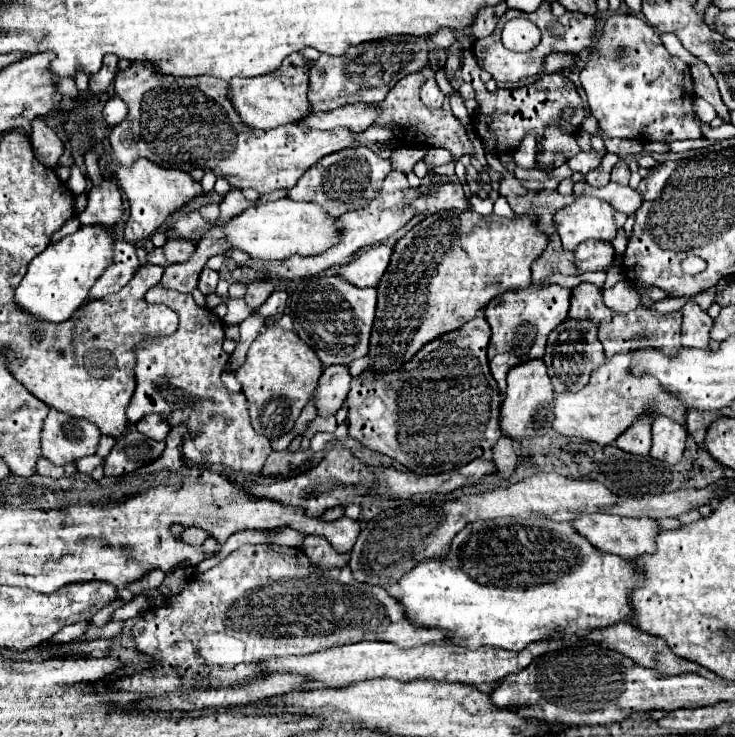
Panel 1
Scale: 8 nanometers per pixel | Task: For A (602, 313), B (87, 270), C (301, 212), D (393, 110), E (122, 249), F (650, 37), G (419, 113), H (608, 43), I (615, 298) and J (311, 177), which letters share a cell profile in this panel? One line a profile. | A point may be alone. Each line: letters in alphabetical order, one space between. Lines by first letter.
A
B
C
D G
E
F H
I
J

